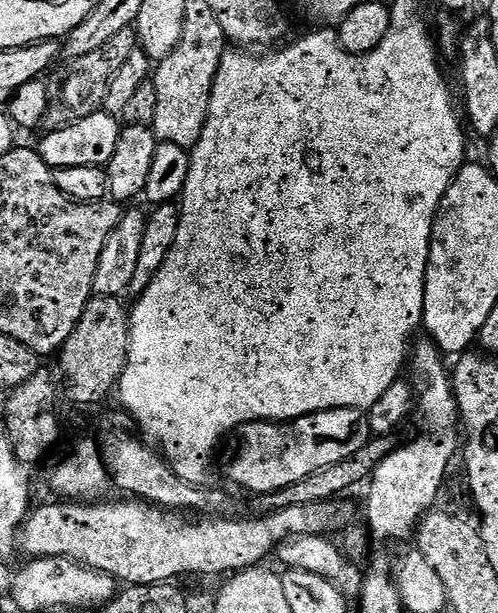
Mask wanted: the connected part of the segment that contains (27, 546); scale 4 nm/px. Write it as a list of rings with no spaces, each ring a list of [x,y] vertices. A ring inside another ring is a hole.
[[[54,501],[58,503],[46,503],[43,507],[35,506],[26,520],[22,522],[22,530],[18,532],[18,547],[20,551],[26,554],[30,559],[43,559],[44,557],[64,557],[65,559],[75,559],[77,563],[83,563],[86,567],[96,569],[100,573],[108,573],[119,584],[139,587],[140,585],[156,585],[157,583],[168,583],[177,580],[177,575],[222,575],[229,576],[235,571],[243,571],[249,567],[256,567],[267,562],[266,558],[275,554],[276,548],[282,544],[285,539],[292,537],[304,537],[305,535],[325,535],[333,536],[333,531],[341,532],[347,526],[350,511],[346,507],[337,507],[337,502],[329,501],[323,503],[314,503],[306,505],[292,505],[291,508],[280,509],[278,512],[272,512],[270,515],[261,517],[249,517],[250,519],[226,519],[230,517],[202,517],[197,521],[199,523],[189,523],[189,518],[181,514],[168,511],[160,507],[155,507],[149,503],[141,501],[126,501],[130,503],[98,503],[102,501]]]

